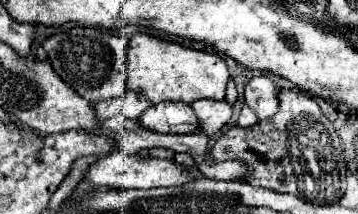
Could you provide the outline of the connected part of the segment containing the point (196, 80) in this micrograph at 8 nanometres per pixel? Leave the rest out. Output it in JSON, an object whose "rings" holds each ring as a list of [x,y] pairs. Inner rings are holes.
{"rings":[[[134,33],[134,37],[130,39],[126,75],[128,75],[128,87],[124,93],[122,115],[128,119],[136,119],[144,109],[162,101],[176,101],[186,105],[204,97],[222,101],[230,79],[228,67],[220,55],[194,51],[178,43],[160,41],[146,33]]]}

